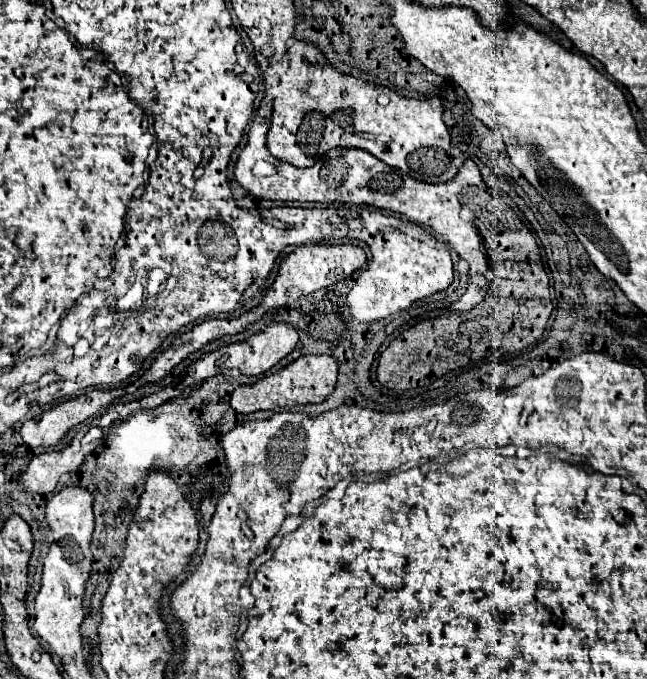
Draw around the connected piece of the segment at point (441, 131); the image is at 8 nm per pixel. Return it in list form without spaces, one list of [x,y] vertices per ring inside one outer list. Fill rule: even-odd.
[[[295,41],[289,45],[287,51],[289,69],[281,77],[281,93],[273,101],[273,119],[271,129],[267,133],[267,147],[273,157],[279,161],[291,163],[295,167],[311,167],[315,155],[327,153],[331,147],[359,147],[381,159],[383,163],[405,171],[407,175],[427,181],[427,183],[443,183],[449,181],[457,167],[451,165],[451,155],[447,151],[451,149],[451,137],[447,131],[447,125],[443,121],[443,103],[439,97],[429,99],[413,99],[413,97],[401,97],[393,89],[361,81],[359,77],[339,73],[323,55],[323,51],[309,41]],[[361,133],[367,133],[371,137],[363,139]]]

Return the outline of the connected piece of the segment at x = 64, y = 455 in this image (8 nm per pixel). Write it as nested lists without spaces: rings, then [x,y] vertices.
[[[77,433],[71,443],[61,449],[61,451],[49,451],[49,453],[41,453],[35,455],[27,467],[19,473],[19,483],[23,489],[33,491],[33,493],[41,493],[47,495],[57,487],[57,481],[63,473],[75,471],[85,455],[91,451],[91,443],[83,445],[81,443],[81,435]]]

